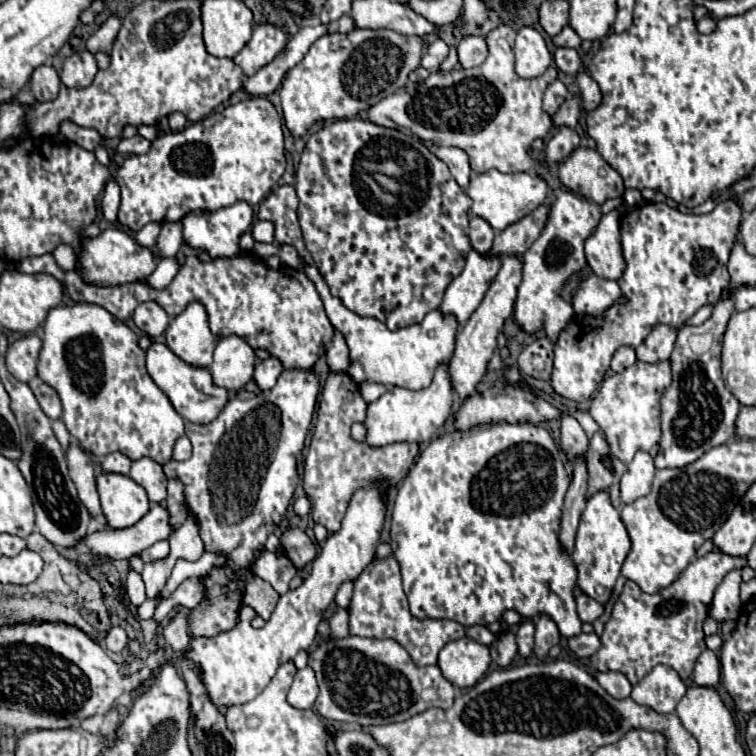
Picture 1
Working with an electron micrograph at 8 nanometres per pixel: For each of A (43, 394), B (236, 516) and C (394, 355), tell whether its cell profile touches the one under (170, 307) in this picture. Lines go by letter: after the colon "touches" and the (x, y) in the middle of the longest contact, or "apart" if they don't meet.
A: apart
B: touches (297, 369)
C: touches (319, 296)

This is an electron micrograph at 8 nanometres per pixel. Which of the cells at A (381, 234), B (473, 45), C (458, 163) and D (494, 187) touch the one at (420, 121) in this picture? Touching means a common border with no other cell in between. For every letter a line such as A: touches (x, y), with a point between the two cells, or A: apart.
A: touches (398, 129)
B: touches (484, 60)
C: touches (461, 150)
D: touches (502, 172)

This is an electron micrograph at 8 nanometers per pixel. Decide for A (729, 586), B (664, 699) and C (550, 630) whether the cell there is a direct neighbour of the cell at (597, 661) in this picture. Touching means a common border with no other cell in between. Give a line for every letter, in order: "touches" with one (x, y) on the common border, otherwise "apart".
A: touches (717, 587)
B: touches (662, 664)
C: apart

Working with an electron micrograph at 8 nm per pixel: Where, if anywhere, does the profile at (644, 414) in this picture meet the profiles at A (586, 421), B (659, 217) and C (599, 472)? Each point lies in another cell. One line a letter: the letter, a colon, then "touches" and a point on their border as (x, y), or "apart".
A: touches (593, 419)
B: touches (599, 386)
C: touches (609, 447)

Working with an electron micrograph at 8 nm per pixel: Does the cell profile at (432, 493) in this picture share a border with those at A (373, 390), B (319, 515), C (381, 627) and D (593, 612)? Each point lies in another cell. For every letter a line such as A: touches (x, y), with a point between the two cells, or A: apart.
A: apart
B: touches (409, 470)
C: touches (408, 602)
D: touches (576, 608)

